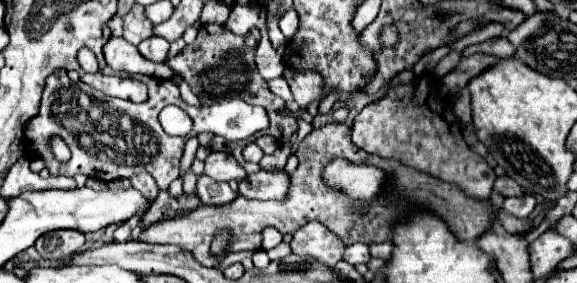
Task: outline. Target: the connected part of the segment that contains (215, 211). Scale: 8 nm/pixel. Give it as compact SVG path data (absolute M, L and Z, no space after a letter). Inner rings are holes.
M327 124L323 128L313 128L299 144L297 148L299 166L291 174L291 188L283 200L249 200L245 196L239 196L231 204L225 206L197 206L189 216L163 220L147 230L141 232L141 242L151 244L177 244L181 250L189 250L203 266L215 266L219 256L211 252L211 242L219 234L219 230L229 232L229 244L225 248L225 254L239 252L239 250L251 250L261 246L261 230L265 226L275 226L281 234L293 234L301 226L305 226L311 220L317 220L325 224L329 230L341 236L345 244L355 242L385 242L393 240L393 232L397 224L405 224L413 218L417 212L431 212L437 218L441 218L447 228L465 244L473 244L491 224L493 210L487 202L477 202L469 196L465 196L457 186L441 182L433 176L427 176L423 172L417 172L409 166L403 166L395 160L385 160L373 154L365 154L361 148L357 148L351 142L351 130L345 124ZM333 158L345 158L351 164L369 164L377 166L385 172L387 184L383 186L377 200L373 200L365 212L349 212L349 204L345 202L345 194L329 188L321 172L325 170L325 164Z

